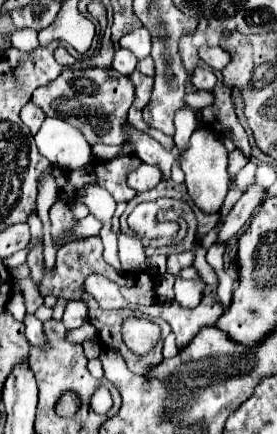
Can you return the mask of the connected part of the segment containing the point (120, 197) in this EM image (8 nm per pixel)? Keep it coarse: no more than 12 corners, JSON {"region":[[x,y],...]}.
{"region":[[135,155],[99,161],[97,185],[116,203],[130,201],[135,191],[127,175],[141,165]]}

